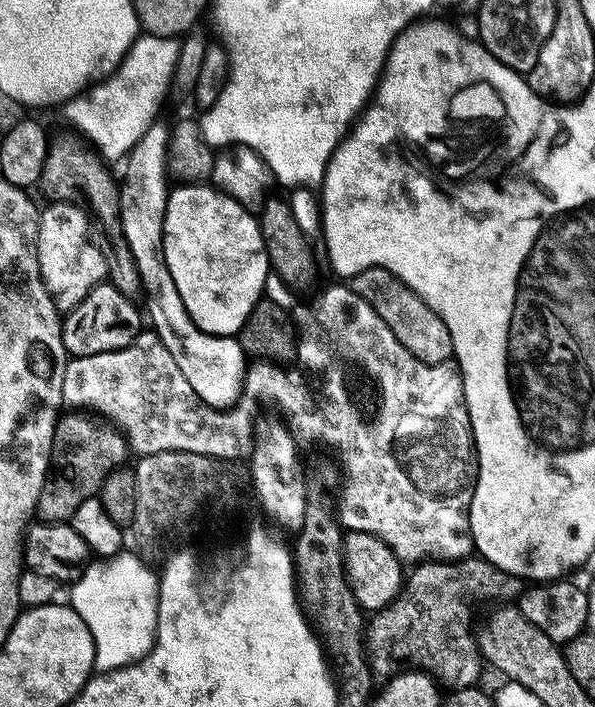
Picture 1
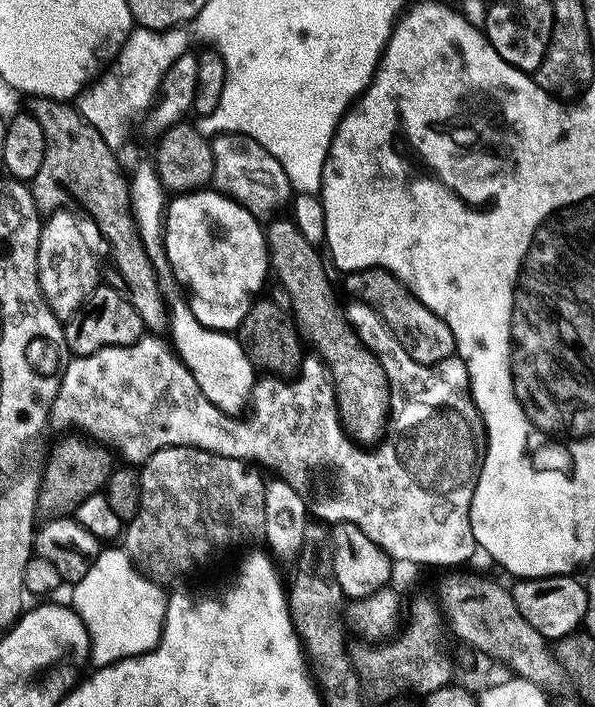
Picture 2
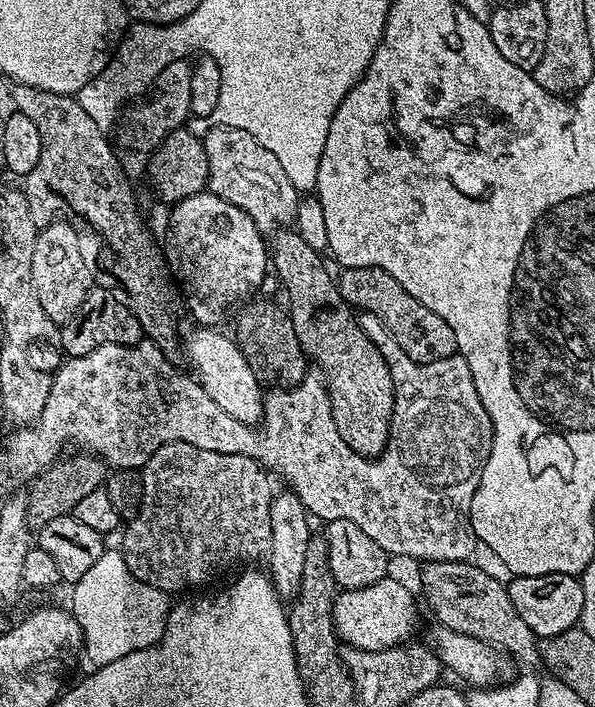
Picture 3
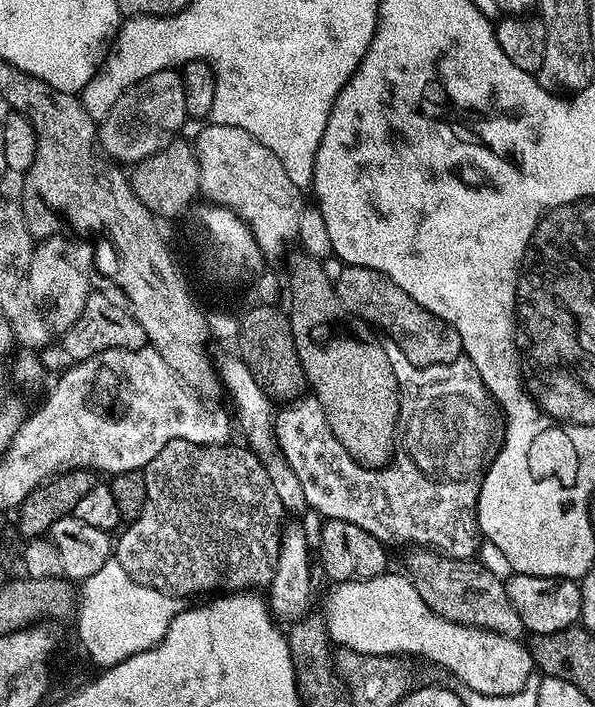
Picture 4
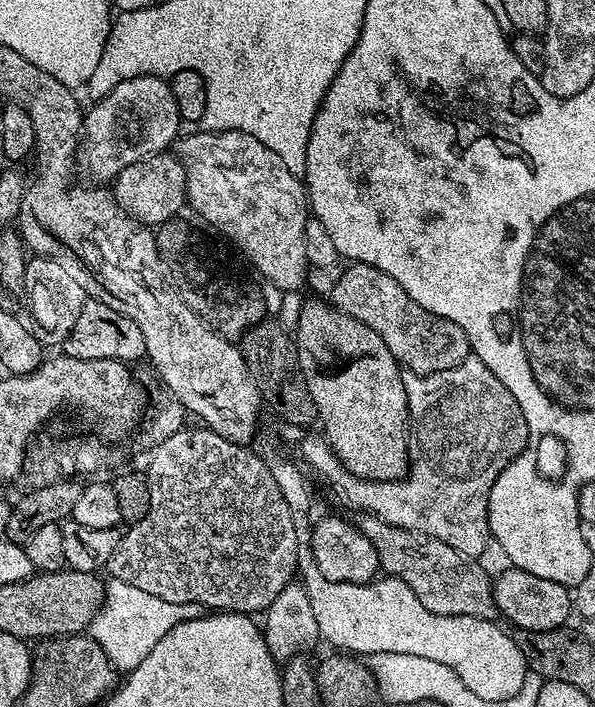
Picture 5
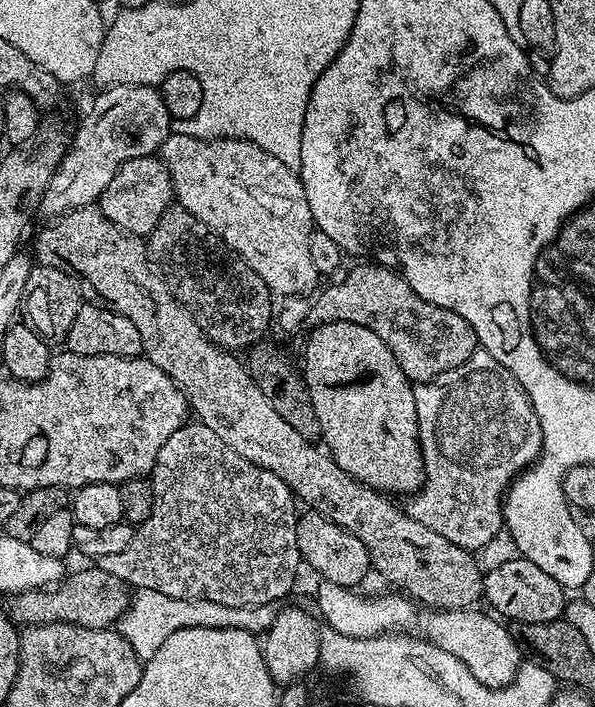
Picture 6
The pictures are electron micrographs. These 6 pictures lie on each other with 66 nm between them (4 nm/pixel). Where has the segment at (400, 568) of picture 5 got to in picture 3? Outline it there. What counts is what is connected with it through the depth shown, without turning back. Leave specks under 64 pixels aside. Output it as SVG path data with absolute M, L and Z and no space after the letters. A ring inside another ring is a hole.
M429 560L421 567L424 569L420 572L420 584L424 587L429 610L440 619L443 627L470 634L505 653L508 651L524 664L537 663L540 660L538 638L530 626L522 622L518 610L514 610L507 587L499 584L486 569L472 563L468 560Z

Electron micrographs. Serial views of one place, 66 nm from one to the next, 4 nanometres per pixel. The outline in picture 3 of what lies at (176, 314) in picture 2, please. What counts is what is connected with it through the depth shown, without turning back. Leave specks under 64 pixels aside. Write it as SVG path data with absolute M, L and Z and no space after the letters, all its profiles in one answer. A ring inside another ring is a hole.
M197 328L186 338L186 350L199 373L198 379L208 397L230 417L242 424L255 427L261 423L264 414L263 389L249 363L235 341L216 332L214 328Z

